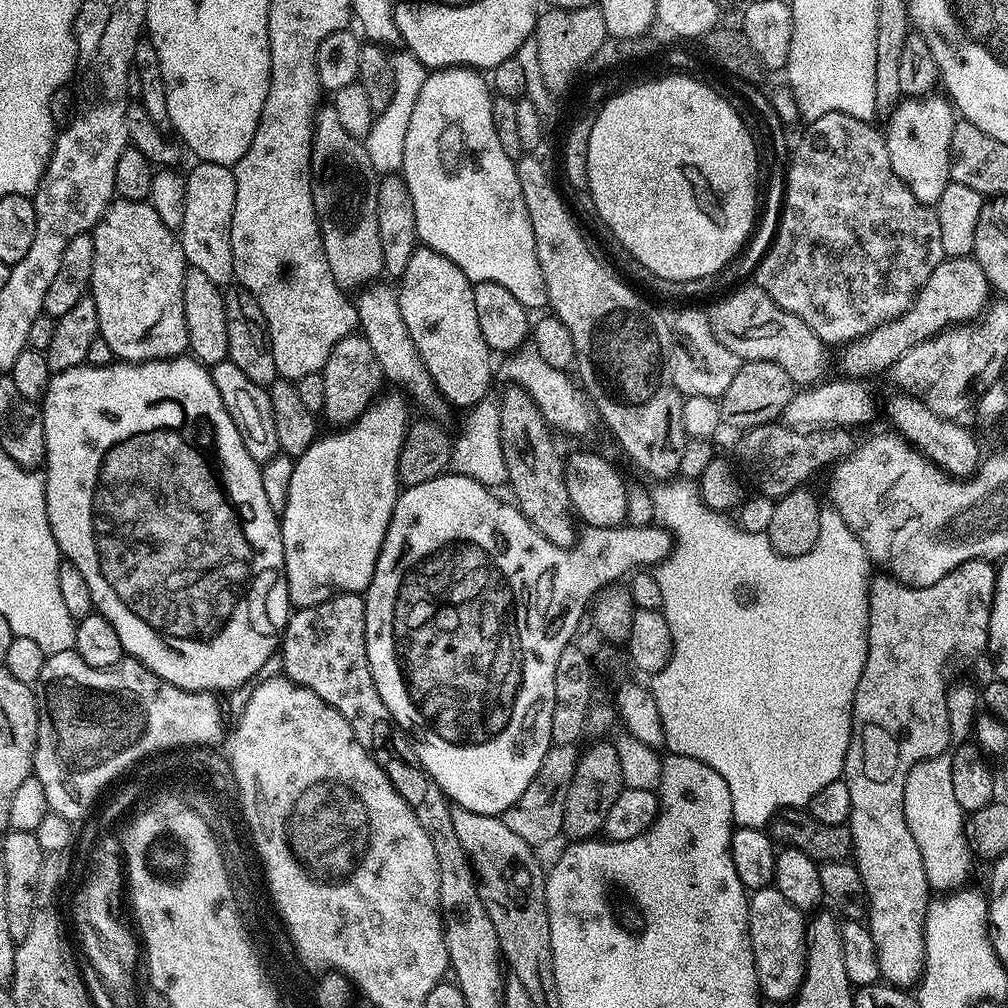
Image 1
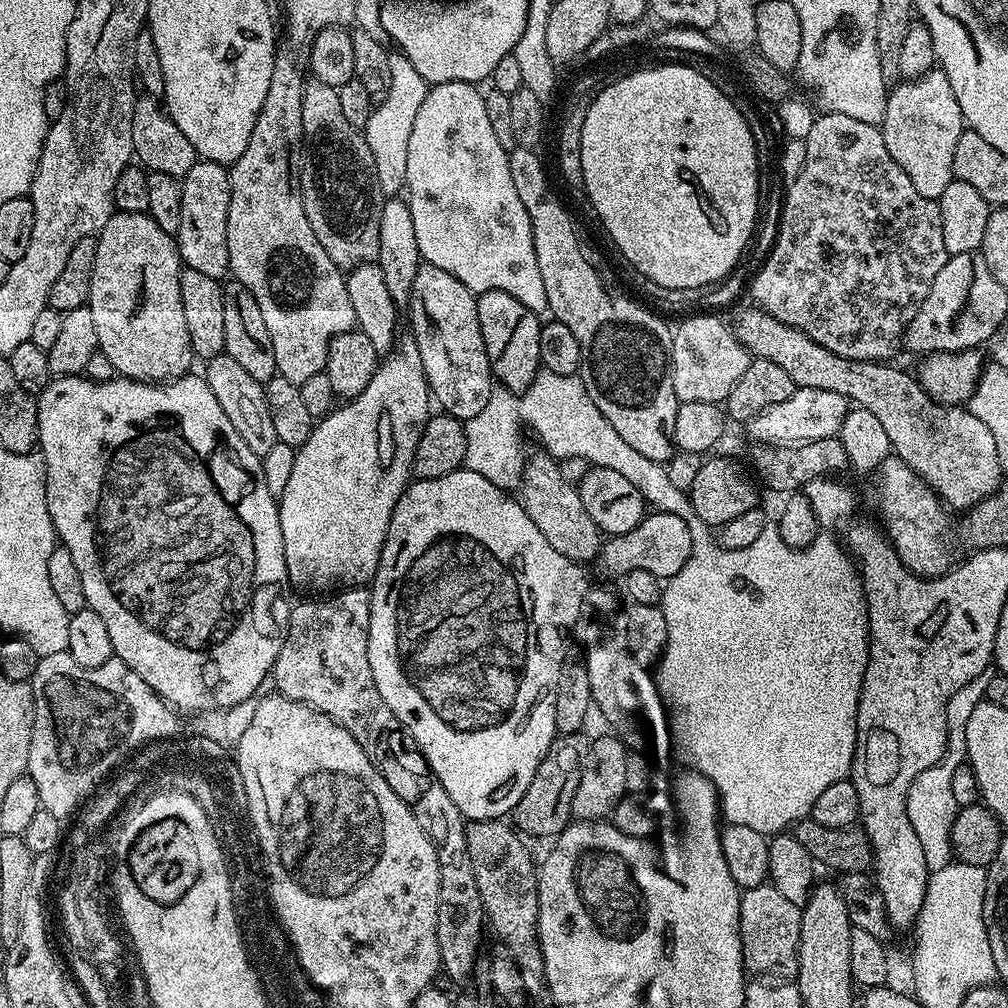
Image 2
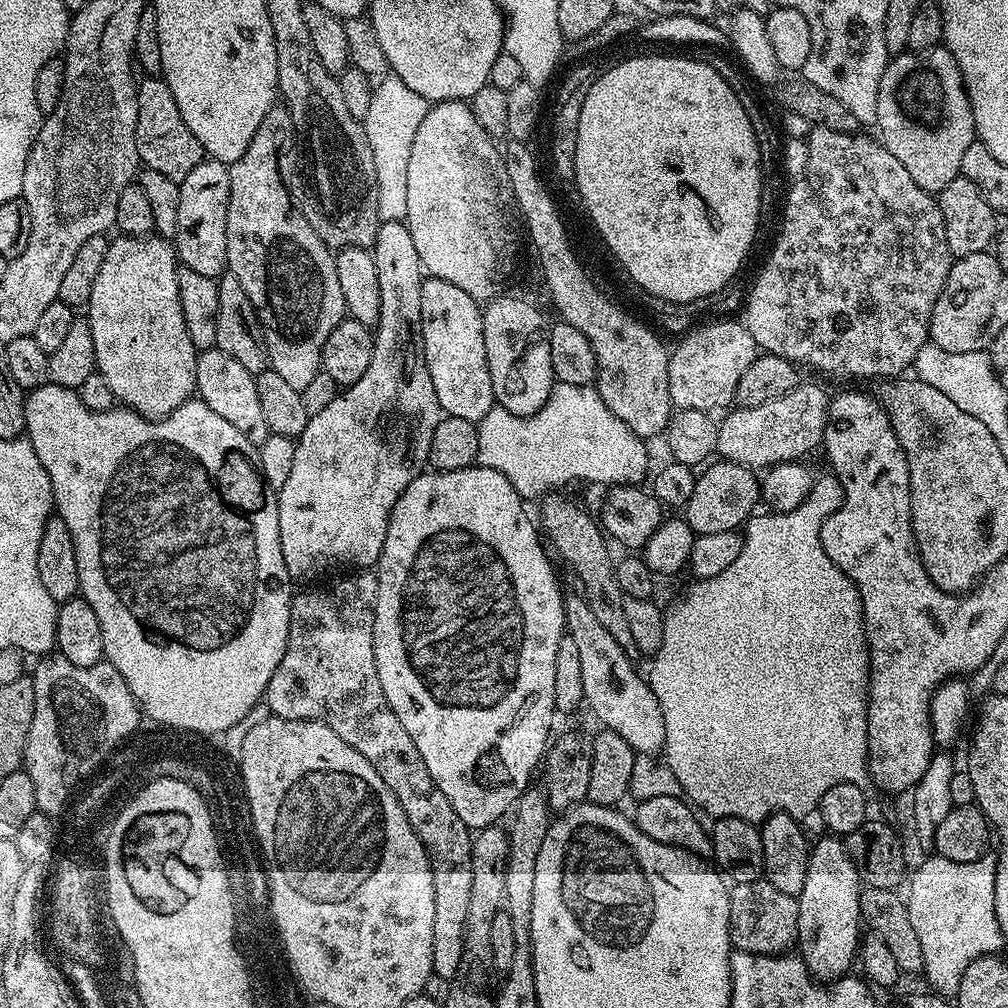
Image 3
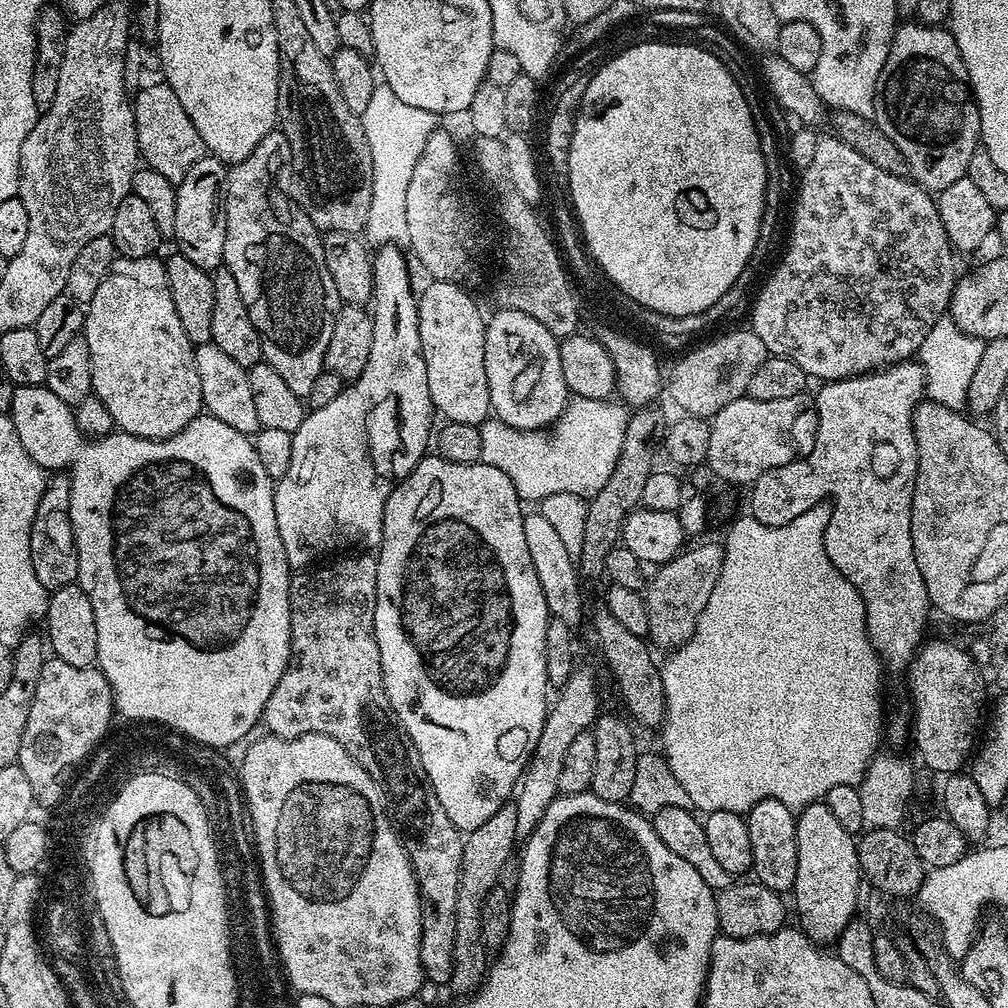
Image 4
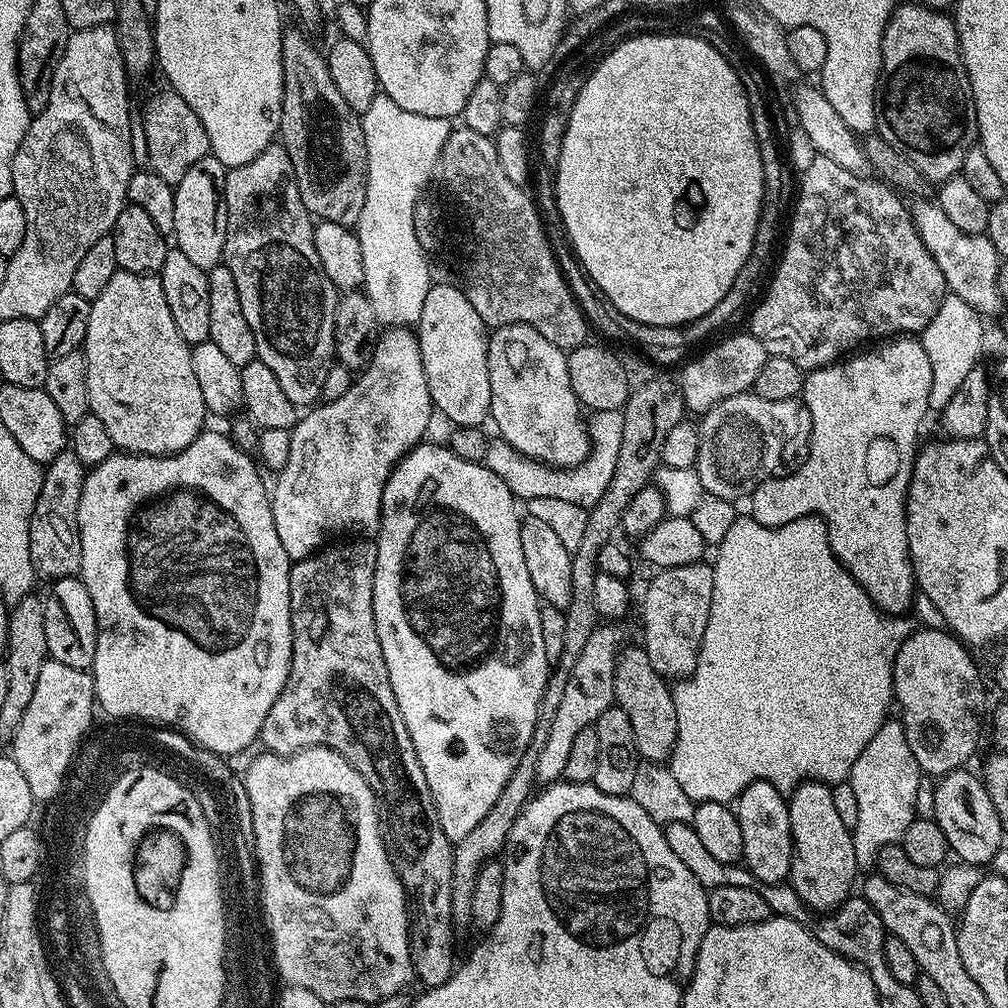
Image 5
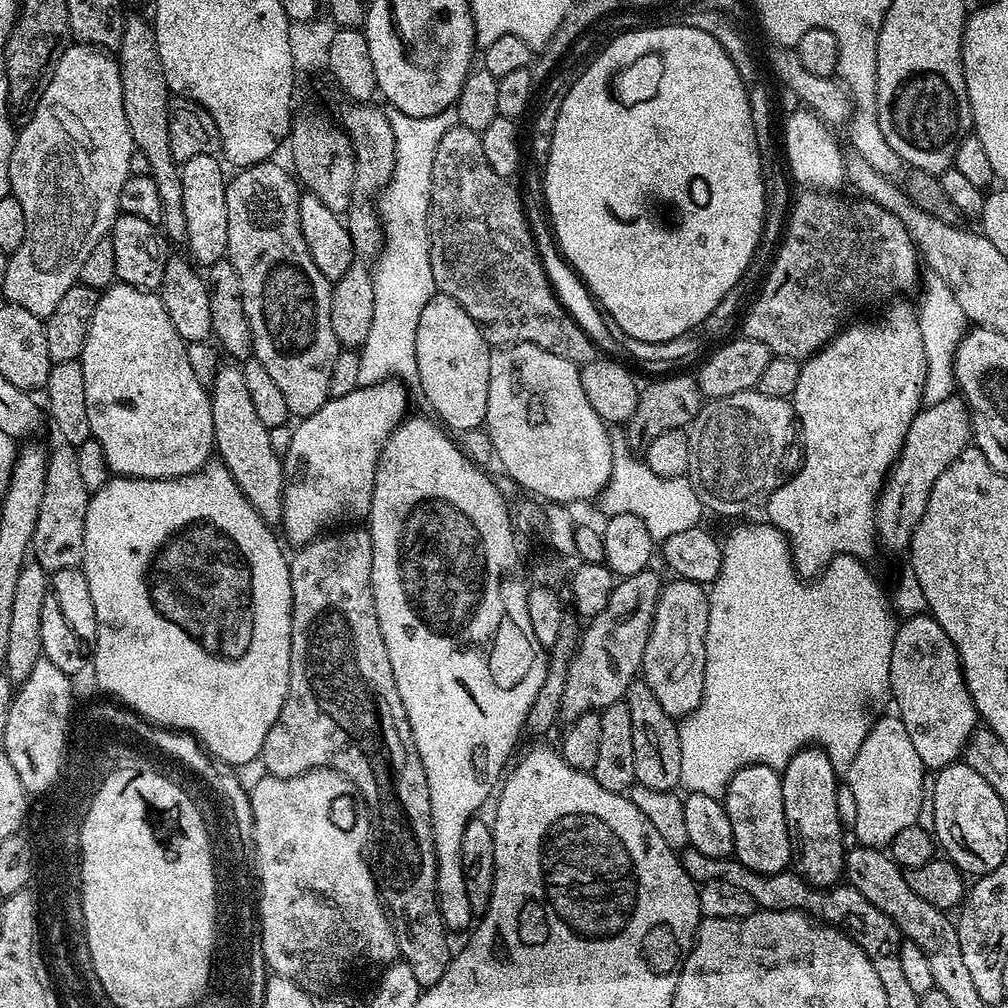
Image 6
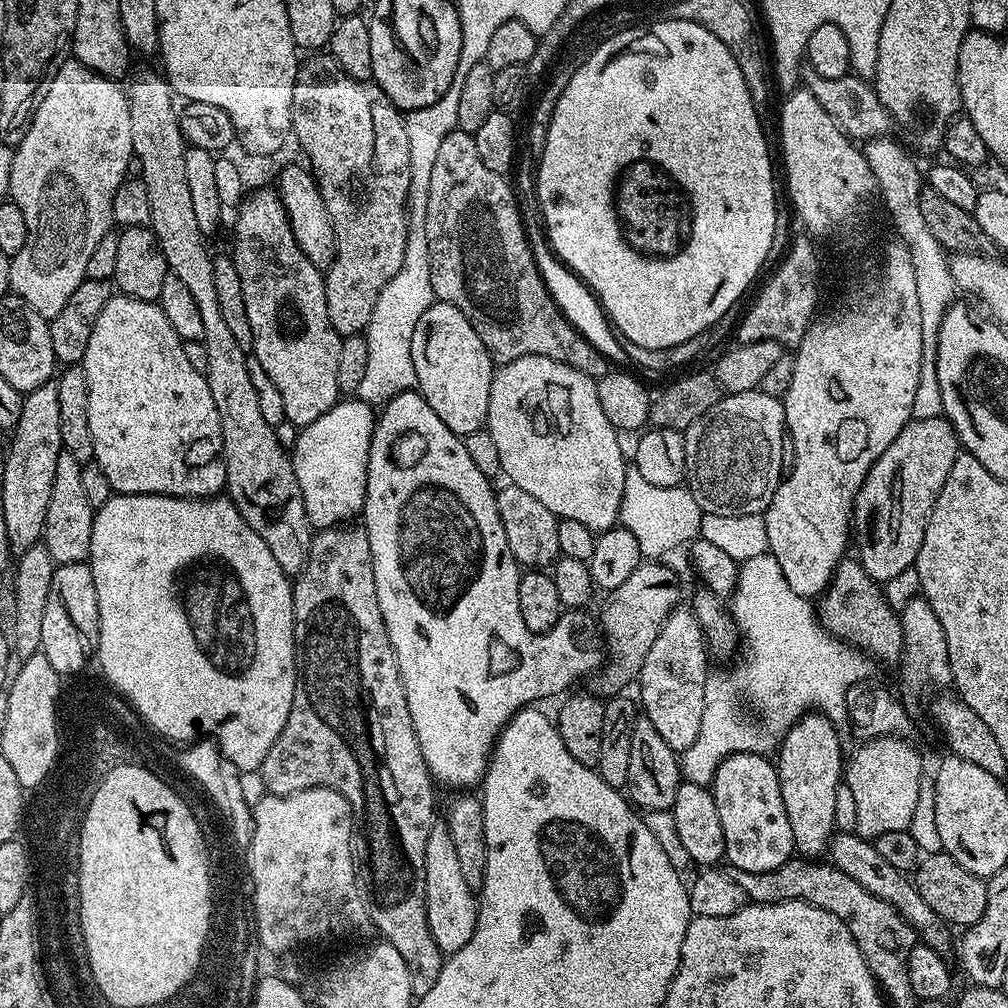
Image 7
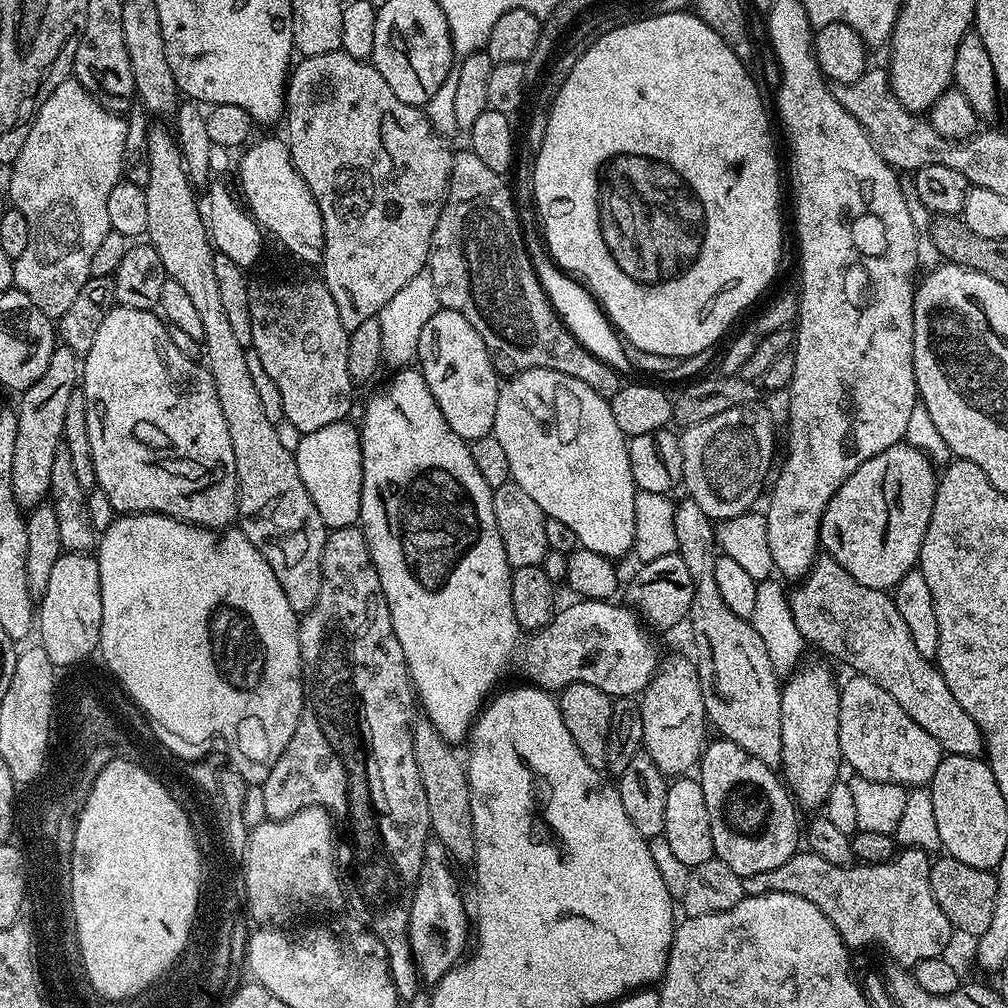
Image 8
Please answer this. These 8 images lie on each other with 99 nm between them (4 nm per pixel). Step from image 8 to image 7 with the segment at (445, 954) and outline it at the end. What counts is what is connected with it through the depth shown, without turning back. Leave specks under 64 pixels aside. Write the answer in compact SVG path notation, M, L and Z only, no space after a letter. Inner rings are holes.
M433 823L430 838L426 838L426 918L430 934L434 934L434 942L440 947L441 952L445 954L457 952L462 950L462 946L466 946L466 942L470 942L476 925L477 907L477 897L474 895L474 890L466 886L466 877L460 869L458 854L454 851L454 842L450 842L447 823Z

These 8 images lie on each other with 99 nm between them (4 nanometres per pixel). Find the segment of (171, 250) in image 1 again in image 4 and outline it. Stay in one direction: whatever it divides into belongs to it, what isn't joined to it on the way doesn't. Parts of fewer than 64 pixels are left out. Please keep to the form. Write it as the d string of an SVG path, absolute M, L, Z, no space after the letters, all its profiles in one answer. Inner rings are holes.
M153 254L146 258L120 256L110 266L102 286L86 305L84 341L90 346L92 391L110 410L113 425L119 431L147 440L165 440L182 431L204 408L202 382L198 382L196 350L182 330L174 298L170 298L170 282L166 278L166 263Z

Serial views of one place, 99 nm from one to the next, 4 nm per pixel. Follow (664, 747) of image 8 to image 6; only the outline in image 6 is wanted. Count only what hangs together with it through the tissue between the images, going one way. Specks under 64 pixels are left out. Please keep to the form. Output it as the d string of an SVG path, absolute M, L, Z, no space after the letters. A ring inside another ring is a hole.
M672 578L661 587L646 654L642 658L642 679L654 690L658 706L673 718L689 716L700 704L706 678L707 625L708 592L701 585Z

